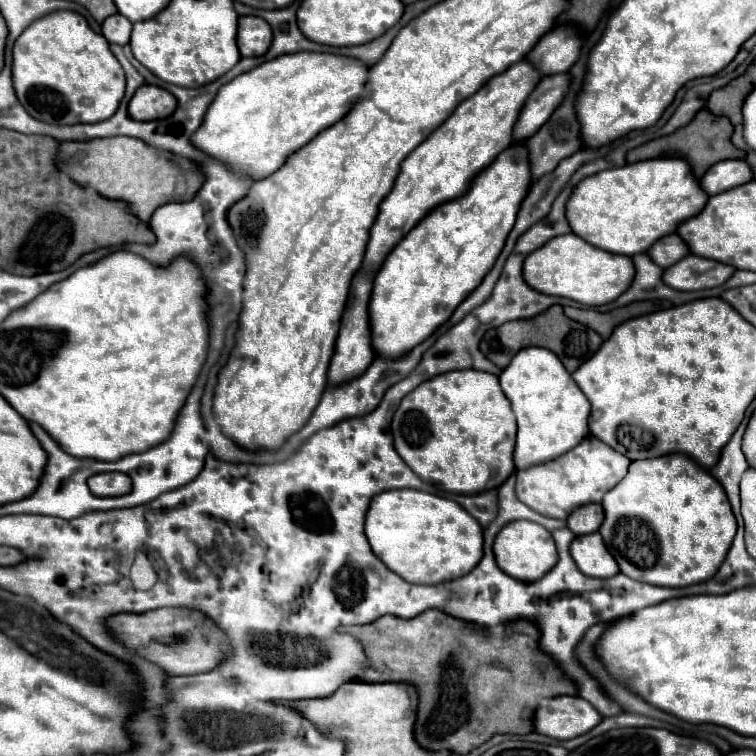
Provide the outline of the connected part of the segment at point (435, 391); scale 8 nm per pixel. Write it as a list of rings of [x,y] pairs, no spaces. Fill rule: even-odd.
[[[455,370],[439,374],[423,384],[419,384],[413,392],[409,392],[391,424],[391,432],[395,436],[395,450],[405,460],[405,464],[423,480],[445,492],[457,494],[477,494],[483,490],[499,488],[509,472],[515,470],[513,464],[513,448],[517,422],[505,394],[499,388],[499,378],[479,370]]]

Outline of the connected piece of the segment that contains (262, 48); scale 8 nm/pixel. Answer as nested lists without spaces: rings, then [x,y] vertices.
[[[241,16],[237,46],[243,58],[263,56],[271,46],[271,26],[257,16]]]

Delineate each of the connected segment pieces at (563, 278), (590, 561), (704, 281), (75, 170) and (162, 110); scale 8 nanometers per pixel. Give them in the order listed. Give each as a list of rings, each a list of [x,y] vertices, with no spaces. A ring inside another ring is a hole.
[[[563,234],[531,252],[523,264],[523,278],[537,292],[571,298],[587,306],[601,306],[617,300],[633,282],[635,268],[629,256],[609,254],[577,234]]]
[[[599,532],[577,536],[571,542],[571,556],[577,568],[581,568],[581,572],[585,572],[587,576],[611,578],[619,574],[617,562],[613,560],[613,556],[609,556],[609,550],[605,548]]]
[[[689,254],[685,256],[685,260],[679,260],[677,264],[673,264],[673,268],[665,270],[665,284],[675,290],[693,292],[721,286],[733,276],[733,272],[735,268],[729,264]]]
[[[127,136],[89,142],[61,142],[55,164],[75,184],[83,184],[83,188],[91,188],[103,198],[127,202],[129,212],[141,222],[149,222],[151,214],[163,204],[191,200],[203,184],[203,174],[189,160],[181,156],[175,156],[175,160],[159,156],[159,152],[149,148],[145,142]]]
[[[143,84],[129,102],[129,114],[133,120],[161,120],[169,118],[177,108],[177,100],[171,92]]]

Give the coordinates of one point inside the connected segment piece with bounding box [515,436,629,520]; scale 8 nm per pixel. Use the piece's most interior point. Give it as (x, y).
(555, 488)

